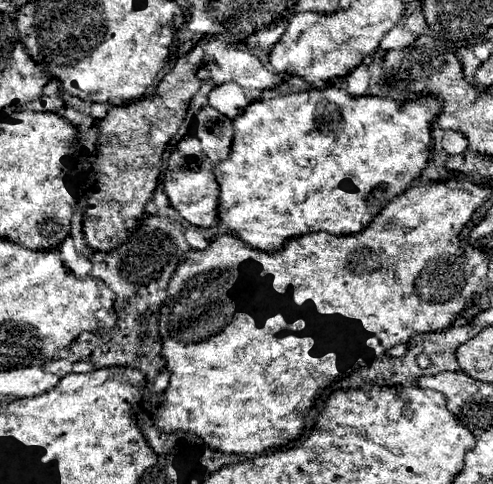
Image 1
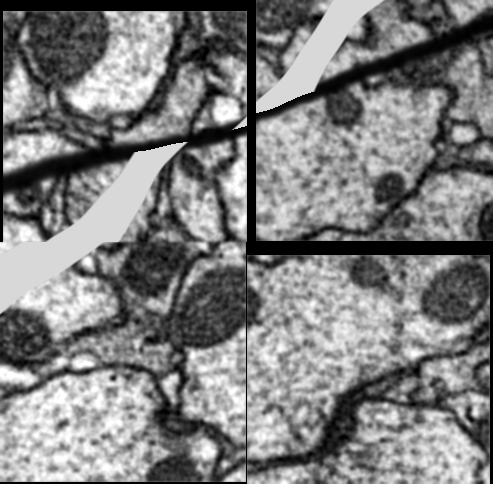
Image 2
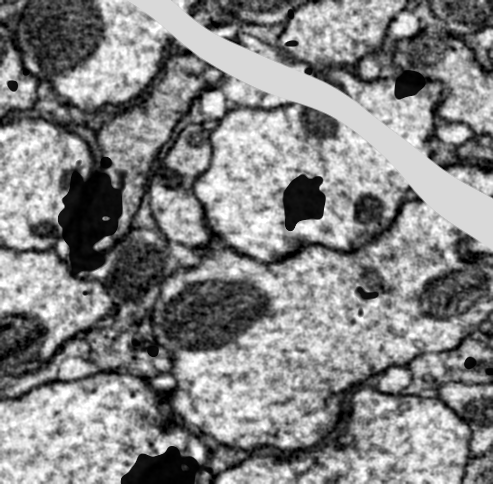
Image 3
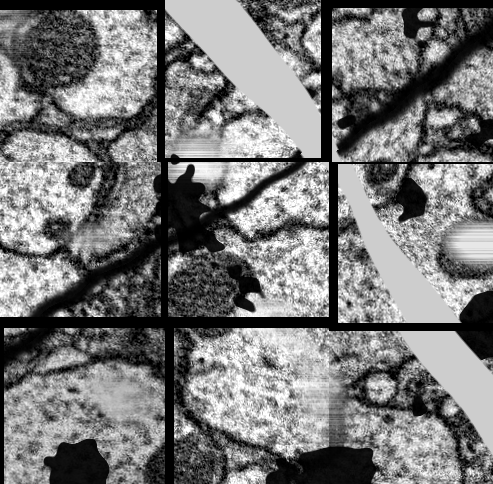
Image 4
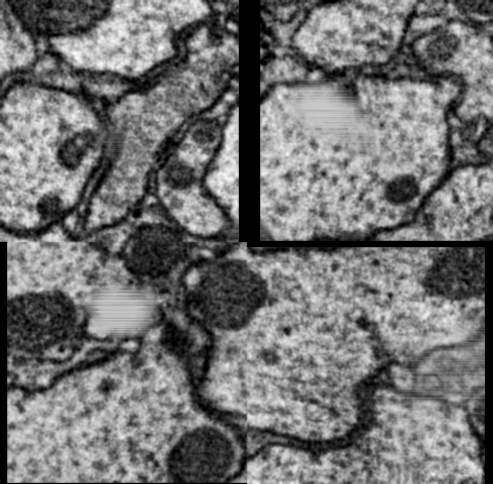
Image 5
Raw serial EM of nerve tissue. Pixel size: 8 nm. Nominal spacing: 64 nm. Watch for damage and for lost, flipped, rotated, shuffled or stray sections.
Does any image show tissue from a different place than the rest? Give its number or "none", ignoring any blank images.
none

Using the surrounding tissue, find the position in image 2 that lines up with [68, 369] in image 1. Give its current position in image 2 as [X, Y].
[66, 365]

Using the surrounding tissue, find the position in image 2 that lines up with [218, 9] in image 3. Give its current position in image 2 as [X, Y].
[213, 30]

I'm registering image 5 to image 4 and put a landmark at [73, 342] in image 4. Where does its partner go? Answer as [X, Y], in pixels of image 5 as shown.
[100, 340]

